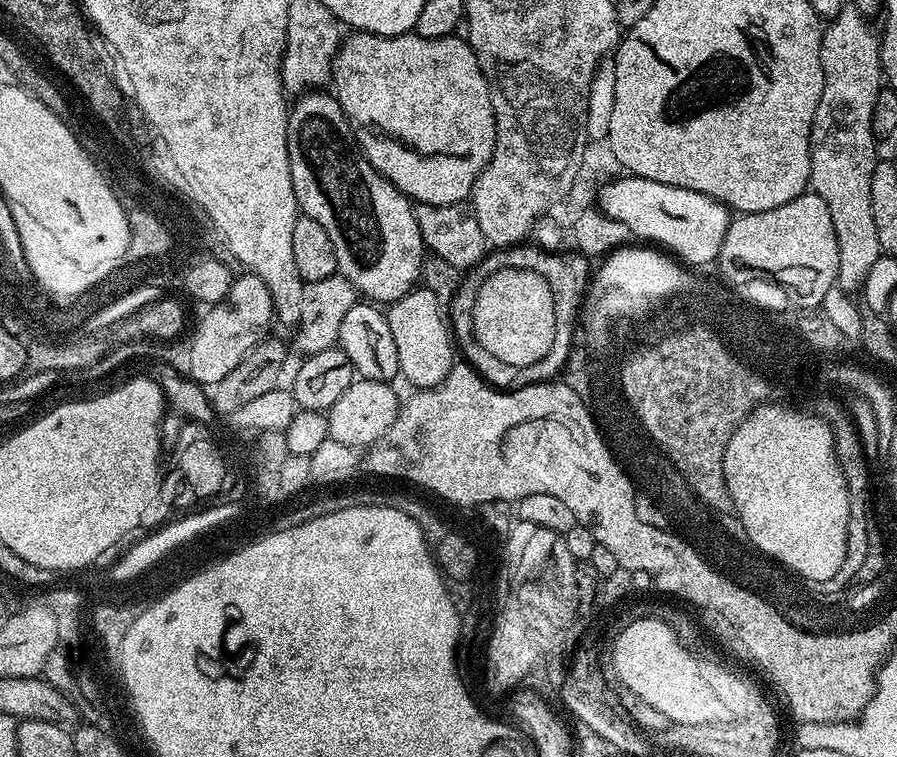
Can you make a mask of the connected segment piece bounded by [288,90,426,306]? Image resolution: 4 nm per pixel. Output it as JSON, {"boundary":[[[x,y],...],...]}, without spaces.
{"boundary":[[[324,90],[303,93],[288,113],[288,157],[296,203],[303,215],[314,218],[314,222],[330,234],[339,275],[348,279],[365,301],[390,306],[417,287],[425,264],[426,249],[418,230],[414,204],[364,157],[342,106],[335,95],[326,93]]]}

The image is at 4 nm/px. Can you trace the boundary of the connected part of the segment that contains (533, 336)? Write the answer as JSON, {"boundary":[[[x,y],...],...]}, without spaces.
{"boundary":[[[498,268],[476,292],[470,311],[472,332],[502,364],[528,370],[551,349],[556,335],[554,298],[542,274],[524,269]]]}

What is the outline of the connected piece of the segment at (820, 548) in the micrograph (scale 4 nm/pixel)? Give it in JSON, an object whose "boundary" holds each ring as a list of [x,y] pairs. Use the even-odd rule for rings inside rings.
{"boundary":[[[784,402],[762,404],[750,413],[734,430],[730,442],[726,446],[724,464],[728,468],[728,484],[732,484],[732,496],[736,496],[736,504],[740,504],[740,516],[744,516],[744,524],[748,524],[748,532],[752,532],[752,540],[760,544],[760,548],[768,548],[771,552],[777,552],[782,558],[789,559],[790,563],[799,568],[799,573],[806,574],[808,582],[817,580],[820,586],[827,585],[834,574],[838,574],[838,566],[842,566],[842,558],[846,558],[846,534],[848,533],[848,491],[844,481],[844,472],[840,469],[838,450],[832,441],[832,432],[819,415],[803,416],[795,412]]]}

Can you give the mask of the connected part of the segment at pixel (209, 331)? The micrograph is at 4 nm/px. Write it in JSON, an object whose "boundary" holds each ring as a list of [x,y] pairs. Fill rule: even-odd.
{"boundary":[[[251,271],[235,277],[228,297],[221,304],[213,304],[200,320],[192,341],[188,344],[188,353],[185,354],[185,364],[182,371],[195,384],[207,385],[219,382],[248,354],[256,344],[269,335],[268,327],[274,324],[272,298],[270,290],[264,291],[266,282],[258,278]]]}

